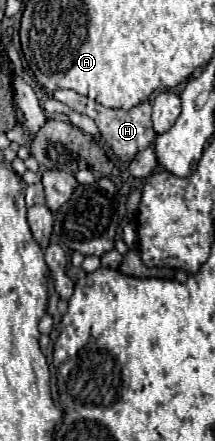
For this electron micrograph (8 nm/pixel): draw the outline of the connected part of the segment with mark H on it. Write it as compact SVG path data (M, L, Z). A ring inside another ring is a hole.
M58 89L52 93L52 97L64 105L68 105L70 109L74 109L76 113L82 113L82 115L88 115L96 121L104 141L110 145L110 149L116 153L118 159L122 161L132 161L134 155L142 149L146 149L150 145L150 103L144 101L136 107L132 107L130 111L122 111L122 109L108 109L108 107L102 107L100 103L84 97L84 95L78 95L74 91L66 91L66 89Z

